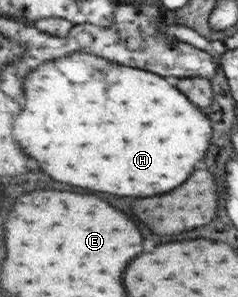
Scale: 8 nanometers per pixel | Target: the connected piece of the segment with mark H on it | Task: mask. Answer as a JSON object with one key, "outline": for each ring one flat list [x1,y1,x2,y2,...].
{"outline":[[74,52,69,56,56,58,56,60,38,66,37,70,33,74,29,74,29,78,25,80,25,94,27,94,27,108,23,110,21,118,17,118,17,140,21,142,21,146,25,146,25,152,45,168,45,172,49,176,53,176,55,180,65,182,65,184,73,184,73,186,81,186,81,188,89,188,89,190,101,190,101,192,109,192,109,194,117,194,117,196,147,198,147,196,165,194,165,192,171,192,187,182,187,178,195,172,197,162,201,162,205,158,205,154,211,146,211,138,213,138,211,120,179,88,169,84,159,74,123,66,118,62,109,62,105,58,88,52]]}

